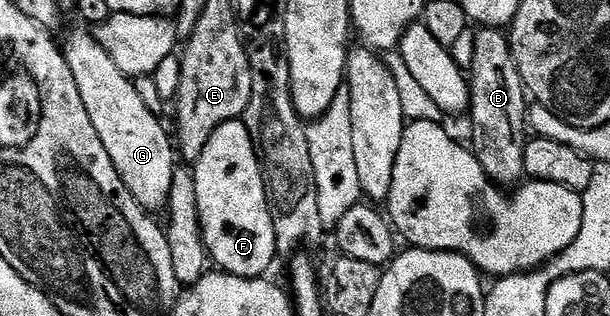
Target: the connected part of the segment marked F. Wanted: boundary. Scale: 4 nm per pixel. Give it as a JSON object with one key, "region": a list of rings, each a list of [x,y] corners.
{"region":[[[231,120],[218,130],[206,142],[206,150],[194,162],[196,189],[198,190],[198,214],[200,215],[200,233],[204,235],[204,245],[208,247],[211,263],[217,269],[232,276],[241,276],[251,280],[263,277],[264,272],[278,256],[272,210],[268,195],[264,189],[264,179],[260,169],[260,157],[248,133],[248,127],[240,120]]]}

